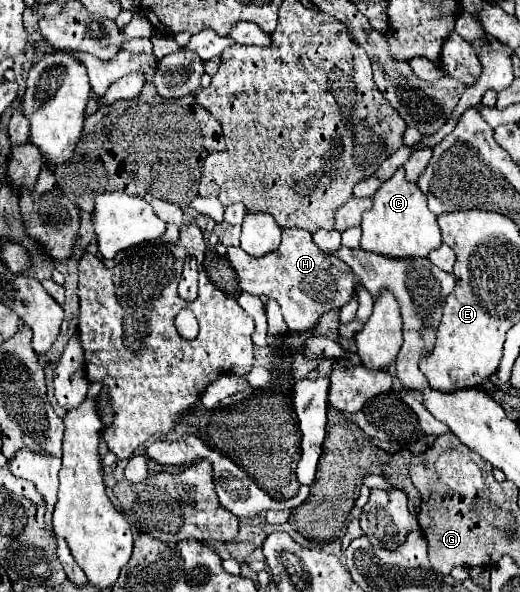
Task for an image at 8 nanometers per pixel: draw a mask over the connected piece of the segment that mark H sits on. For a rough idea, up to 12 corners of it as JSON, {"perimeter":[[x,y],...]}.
{"perimeter":[[306,229],[278,249],[228,249],[240,287],[280,303],[308,331],[356,287],[352,269]]}

